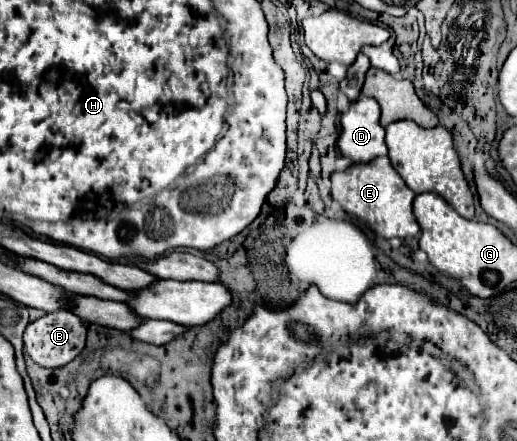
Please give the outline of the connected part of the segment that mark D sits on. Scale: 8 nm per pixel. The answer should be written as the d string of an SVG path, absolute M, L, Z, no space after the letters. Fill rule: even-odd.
M361 96L341 116L339 150L353 162L371 162L373 158L387 156L385 128L379 124L379 104L373 98Z

